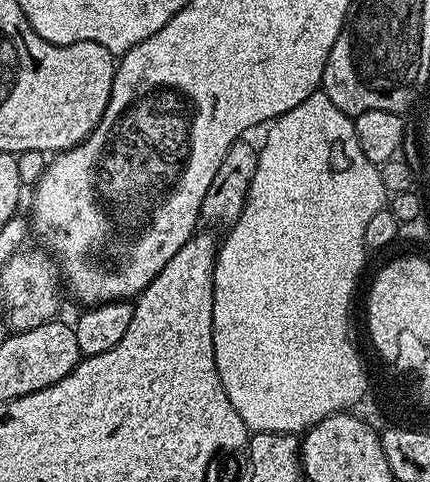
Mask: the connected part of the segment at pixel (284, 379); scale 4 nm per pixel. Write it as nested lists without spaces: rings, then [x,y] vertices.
[[[324,91],[313,92],[300,102],[300,106],[292,106],[284,114],[280,114],[269,125],[266,141],[258,148],[255,176],[247,190],[243,210],[237,222],[225,233],[226,241],[221,241],[218,257],[214,263],[214,301],[212,302],[212,330],[214,331],[214,357],[216,370],[220,374],[220,382],[228,394],[228,402],[236,406],[236,414],[246,423],[251,433],[255,432],[293,432],[305,433],[316,422],[334,412],[344,412],[352,404],[368,392],[366,386],[366,368],[362,365],[362,356],[350,337],[350,303],[354,300],[354,287],[358,284],[358,275],[366,264],[368,247],[364,230],[367,223],[377,211],[385,209],[388,204],[388,193],[382,181],[382,170],[364,158],[364,150],[360,150],[360,142],[356,138],[354,121],[328,98]]]

